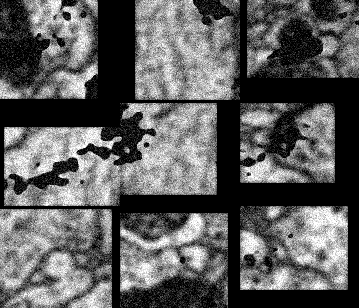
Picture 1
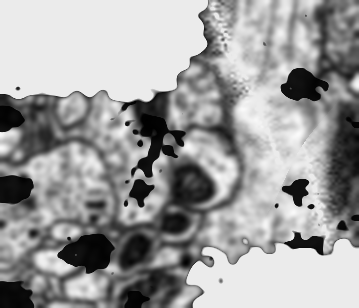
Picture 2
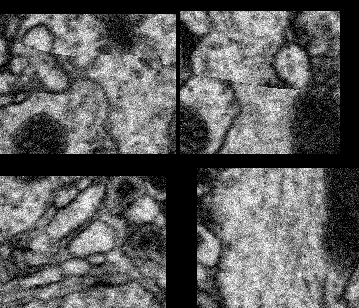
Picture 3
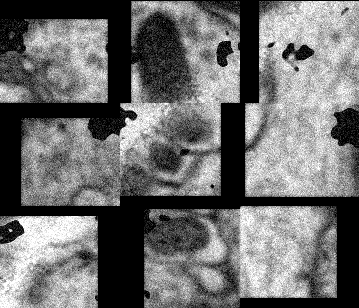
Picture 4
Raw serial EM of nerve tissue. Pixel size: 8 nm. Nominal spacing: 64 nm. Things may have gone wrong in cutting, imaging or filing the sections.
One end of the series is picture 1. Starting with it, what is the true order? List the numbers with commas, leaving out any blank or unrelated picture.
1, 4, 2, 3

